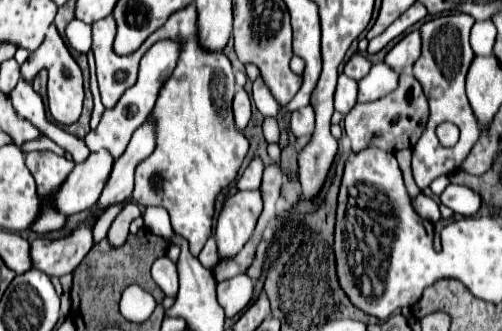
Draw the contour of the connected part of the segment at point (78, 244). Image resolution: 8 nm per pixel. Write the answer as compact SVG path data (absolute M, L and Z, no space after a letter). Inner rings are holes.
M88 219L62 239L30 241L32 267L44 271L50 277L62 277L66 273L72 273L94 245L94 223L96 219Z

